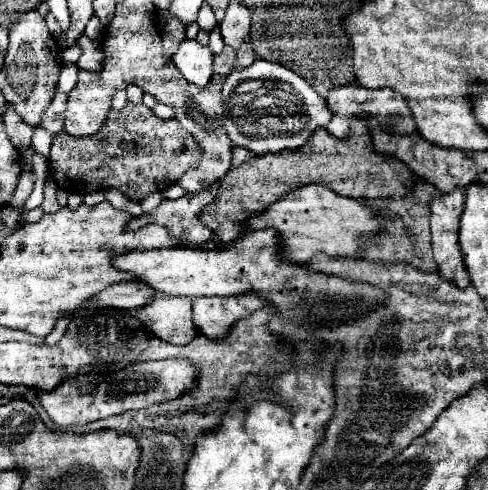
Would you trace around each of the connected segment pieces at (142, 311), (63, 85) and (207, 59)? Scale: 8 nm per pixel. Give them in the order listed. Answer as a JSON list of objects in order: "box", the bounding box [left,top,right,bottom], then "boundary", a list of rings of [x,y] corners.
[{"box":[136,294,198,344],"boundary":[[[158,294],[146,308],[138,308],[136,318],[152,336],[170,344],[188,344],[198,334],[192,322],[192,298]]]},{"box":[56,64,78,94],"boundary":[[[70,64],[70,66],[64,66],[64,68],[62,68],[60,80],[58,80],[58,84],[56,84],[56,94],[58,94],[58,92],[70,92],[70,90],[74,88],[74,84],[76,84],[76,80],[78,80],[76,70],[78,70],[76,64]]]},{"box":[174,38,212,86],"boundary":[[[184,38],[178,44],[178,50],[174,54],[174,64],[182,72],[186,80],[198,86],[206,86],[212,76],[212,52],[208,46],[200,44],[198,40]]]}]

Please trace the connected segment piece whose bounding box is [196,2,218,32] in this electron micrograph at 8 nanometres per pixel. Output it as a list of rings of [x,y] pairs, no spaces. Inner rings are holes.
[[[204,2],[202,4],[202,8],[200,8],[200,12],[198,12],[198,26],[202,28],[202,30],[206,30],[206,32],[210,32],[218,22],[216,22],[216,18],[214,18],[214,12],[212,12],[212,8]]]

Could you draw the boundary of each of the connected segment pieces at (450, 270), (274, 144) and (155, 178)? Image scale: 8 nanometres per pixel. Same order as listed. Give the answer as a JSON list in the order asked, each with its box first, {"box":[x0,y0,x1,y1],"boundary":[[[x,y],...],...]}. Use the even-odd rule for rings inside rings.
[{"box":[430,190,468,288],"boundary":[[[464,190],[432,198],[430,202],[430,230],[432,230],[432,250],[438,264],[438,272],[456,282],[460,288],[468,284],[468,272],[462,260],[462,250],[458,242],[458,222],[464,208]]]},{"box":[222,58,330,154],"boundary":[[[256,58],[252,66],[230,70],[222,88],[222,104],[230,140],[256,154],[300,148],[318,126],[326,128],[330,122],[326,100],[302,76],[262,58]]]},{"box":[48,102,200,202],"boundary":[[[126,102],[122,110],[110,110],[104,126],[94,136],[82,138],[66,132],[54,134],[48,156],[52,178],[60,188],[78,194],[118,188],[124,196],[136,202],[174,184],[186,170],[194,168],[198,160],[200,146],[194,136],[174,118],[164,120],[154,116],[154,112],[142,102]],[[134,112],[138,112],[138,122],[134,120]]]}]

